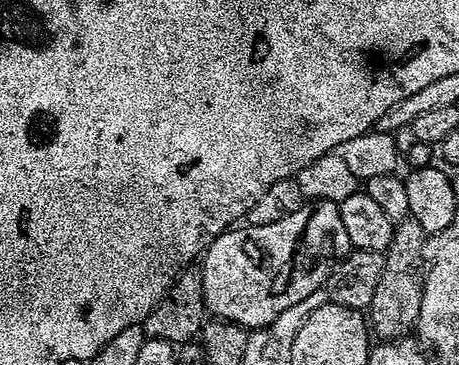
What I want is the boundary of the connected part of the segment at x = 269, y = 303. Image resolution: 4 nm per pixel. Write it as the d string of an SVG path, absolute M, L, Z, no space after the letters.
M323 199L303 202L296 213L280 221L272 221L272 225L235 225L221 231L206 246L200 259L206 310L211 316L227 319L229 323L247 329L267 327L272 321L276 321L276 317L280 317L280 313L284 313L284 309L296 305L296 301L304 301L325 284L328 273L336 262L334 250L337 247L350 247L348 233L344 233L338 204Z

